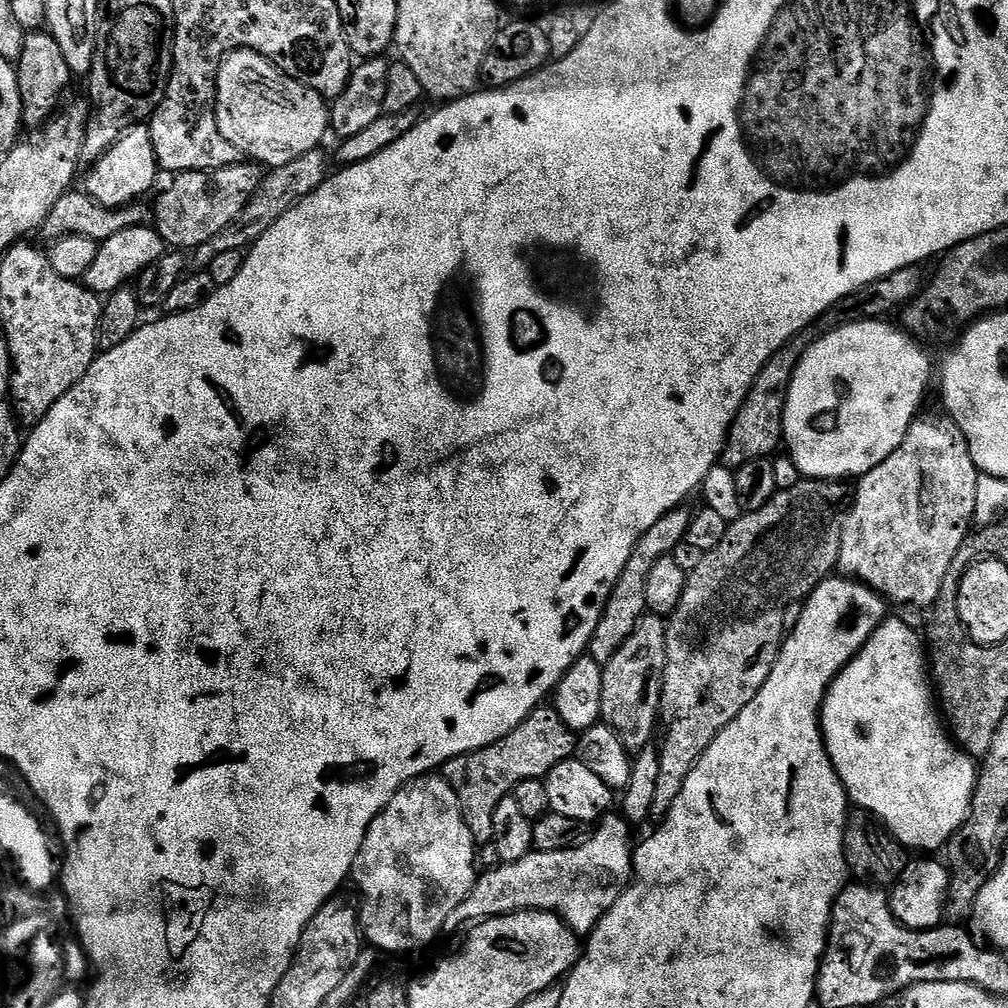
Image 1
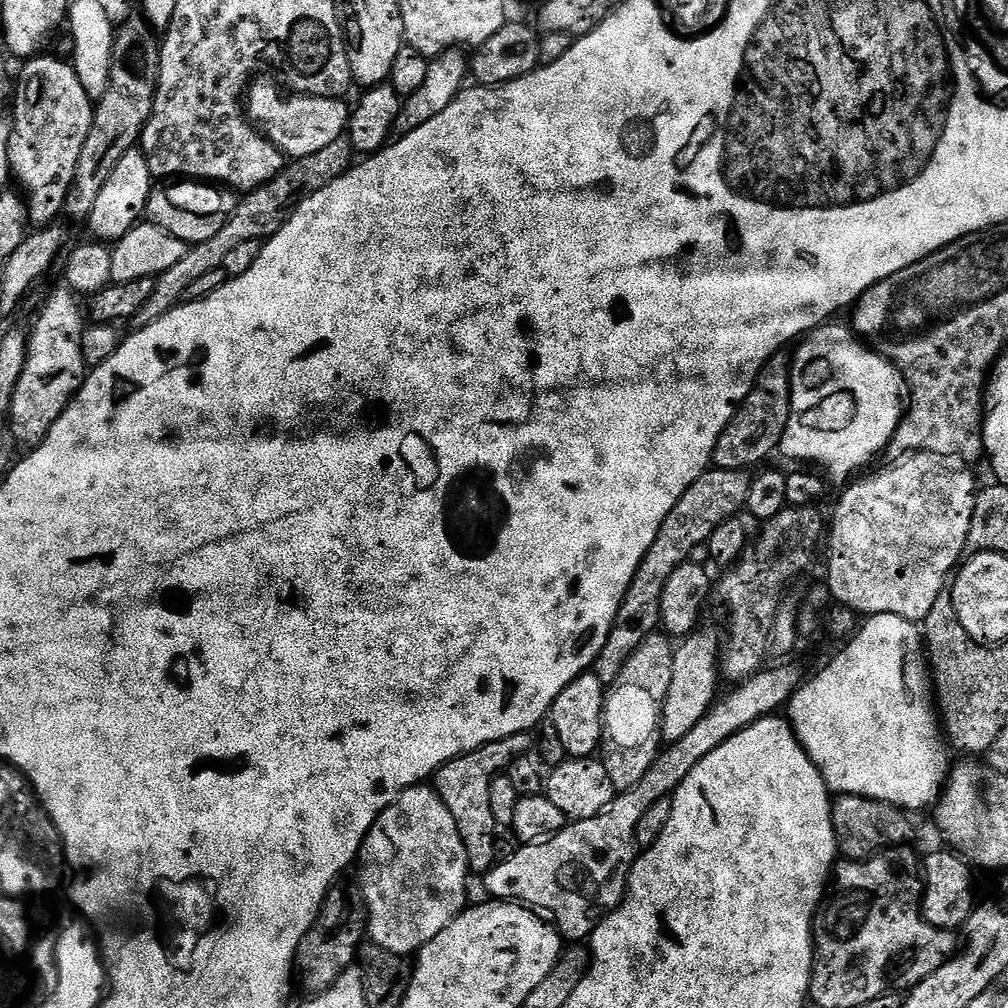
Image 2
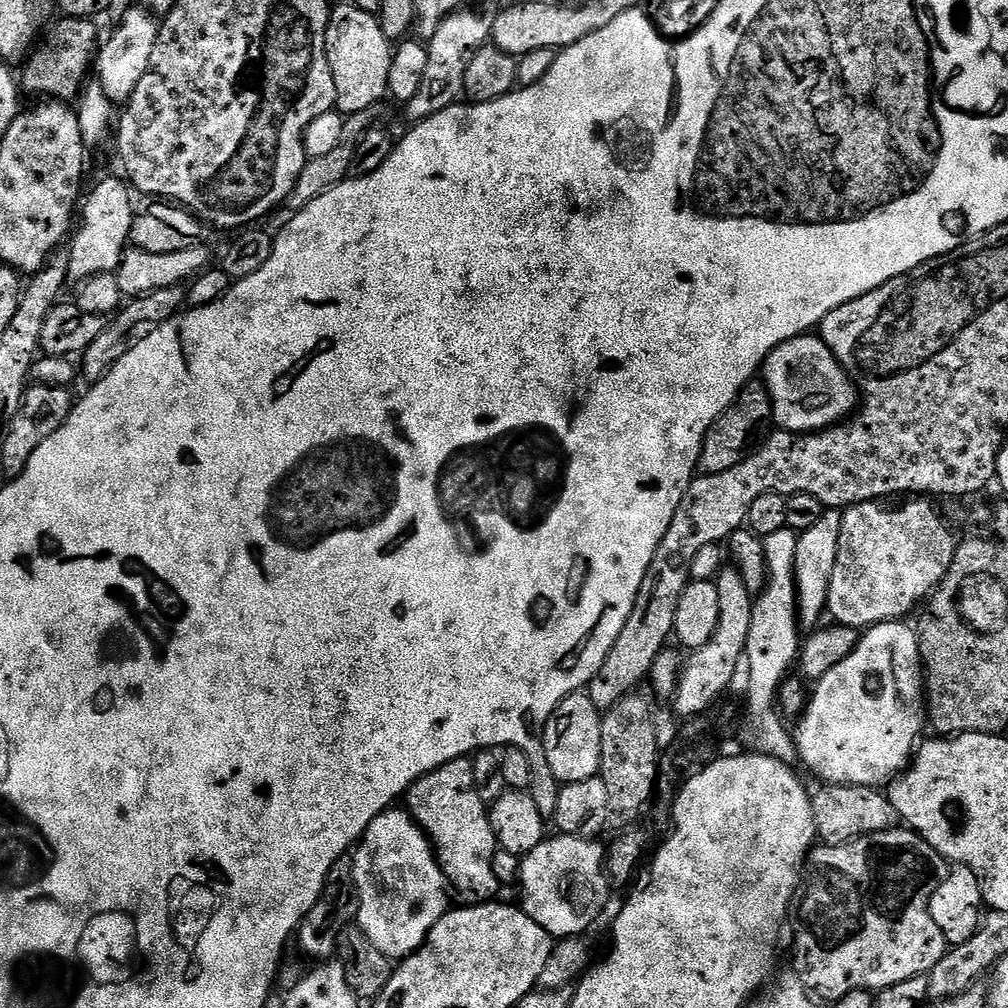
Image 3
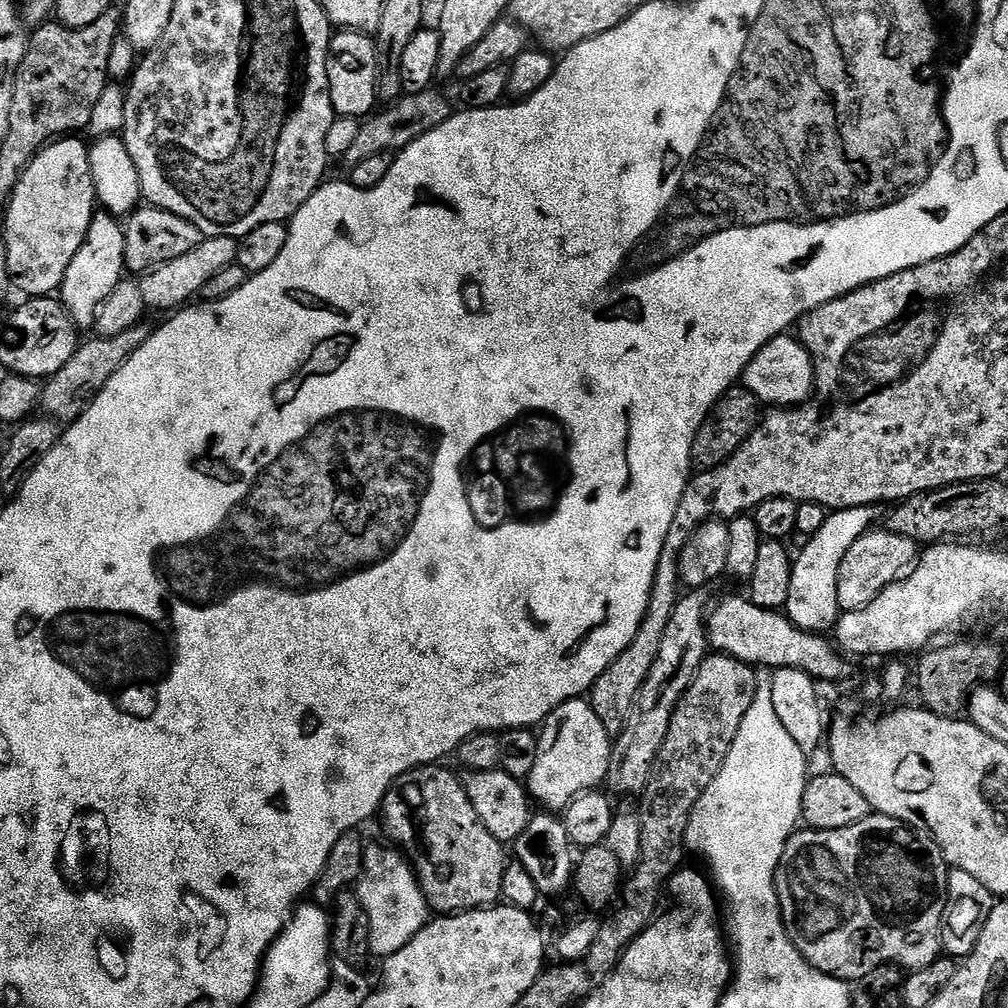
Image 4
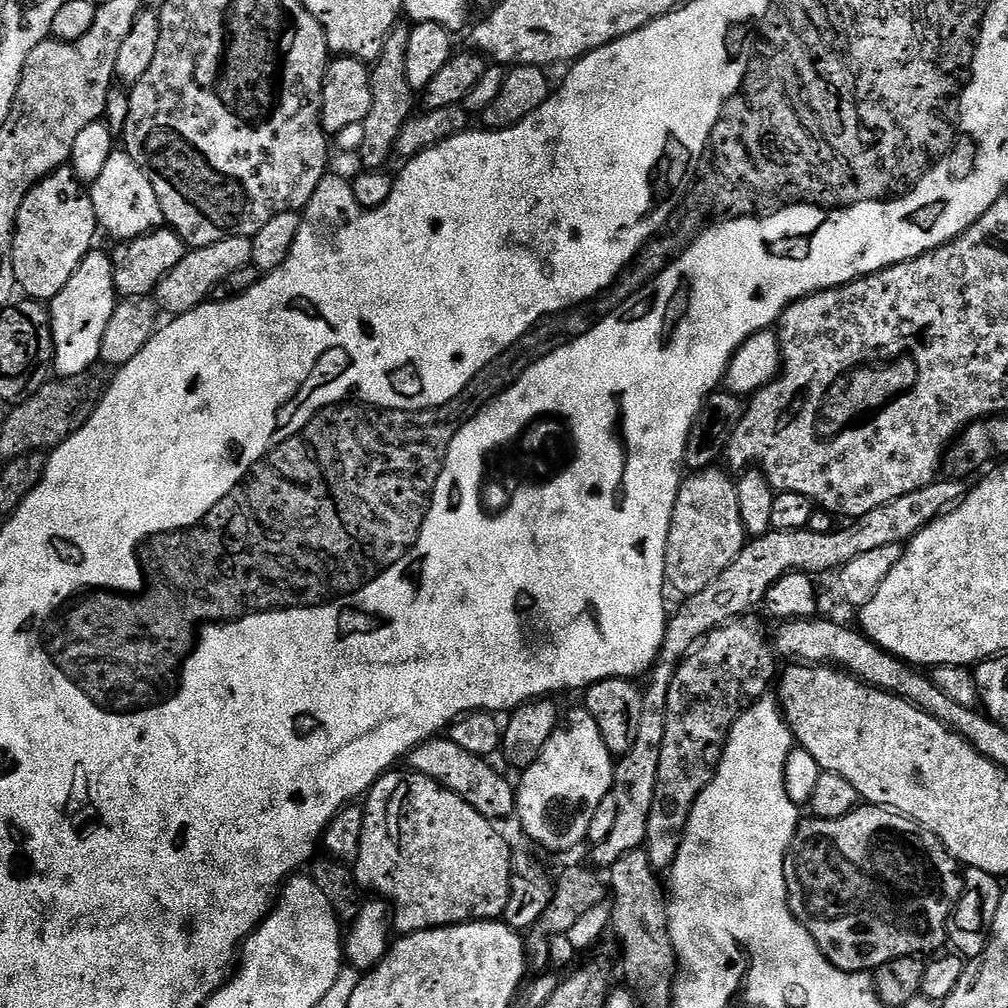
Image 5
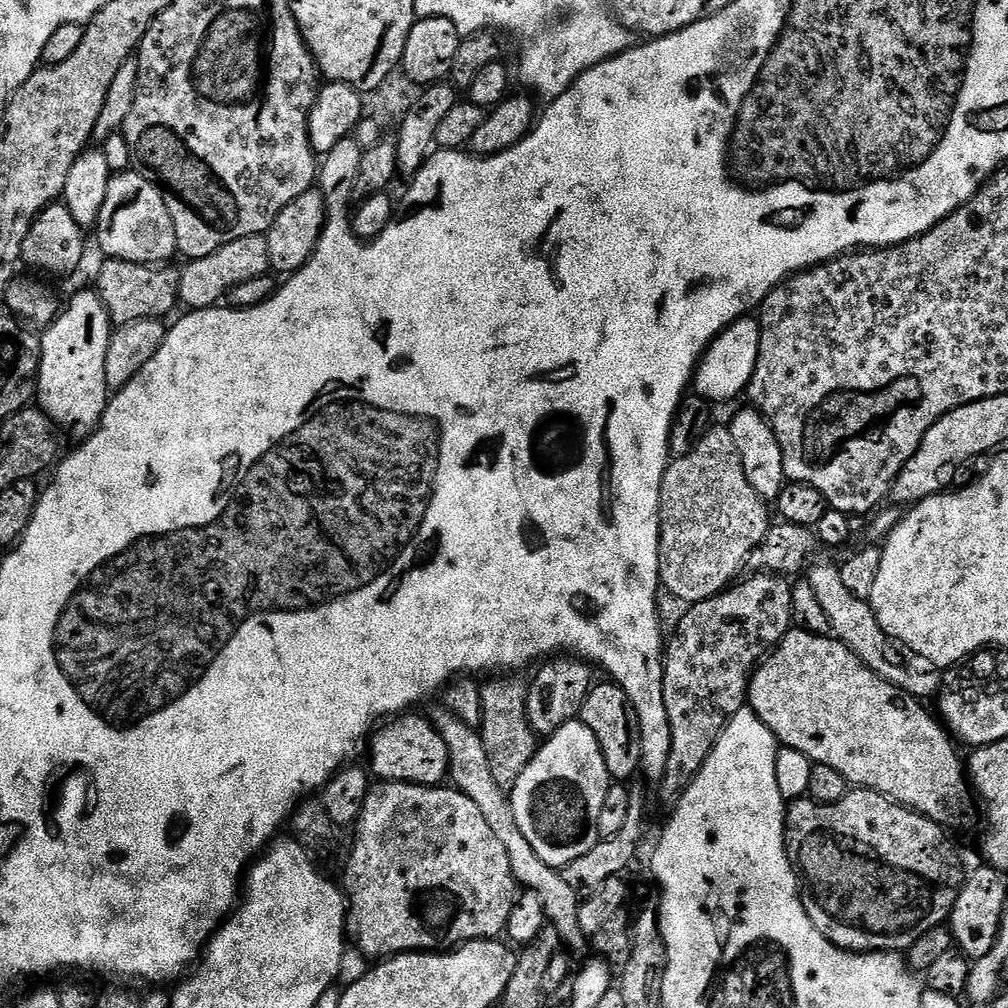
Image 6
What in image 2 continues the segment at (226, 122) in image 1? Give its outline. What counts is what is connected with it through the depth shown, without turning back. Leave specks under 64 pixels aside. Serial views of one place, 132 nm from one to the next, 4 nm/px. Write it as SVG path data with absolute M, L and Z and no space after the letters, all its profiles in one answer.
M253 79L247 85L246 115L249 121L255 124L257 129L284 153L285 157L295 158L315 154L318 150L326 150L326 146L330 146L330 142L341 139L345 135L350 108L347 103L343 104L345 102L343 99L334 96L301 96L299 94L288 94L288 97L284 97L285 93L282 91L281 85L275 79L272 79L273 81L260 79Z

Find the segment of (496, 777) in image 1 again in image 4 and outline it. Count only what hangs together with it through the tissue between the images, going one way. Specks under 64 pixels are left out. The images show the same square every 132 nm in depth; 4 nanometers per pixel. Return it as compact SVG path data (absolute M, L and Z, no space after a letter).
M439 763L425 764L424 767L410 770L396 779L384 796L384 828L393 840L391 843L416 869L416 876L433 913L471 912L495 905L502 896L502 878L506 867L505 845L500 844L498 838L494 838L494 834L486 830L482 818L478 818L478 810L474 810L466 794L463 779L459 775L456 777L450 769L440 767L444 766Z

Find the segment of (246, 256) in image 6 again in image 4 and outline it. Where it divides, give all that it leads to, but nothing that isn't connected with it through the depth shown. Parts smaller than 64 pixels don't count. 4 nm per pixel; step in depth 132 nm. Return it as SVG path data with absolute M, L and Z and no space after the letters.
M210 236L201 239L200 244L194 246L194 250L190 250L190 254L182 254L182 258L174 258L174 262L159 264L152 271L143 273L138 283L142 290L142 302L145 309L157 308L160 312L169 311L168 313L183 309L185 305L199 297L202 286L206 286L206 282L210 282L214 274L219 274L220 271L226 270L226 266L236 263L237 254L237 237Z

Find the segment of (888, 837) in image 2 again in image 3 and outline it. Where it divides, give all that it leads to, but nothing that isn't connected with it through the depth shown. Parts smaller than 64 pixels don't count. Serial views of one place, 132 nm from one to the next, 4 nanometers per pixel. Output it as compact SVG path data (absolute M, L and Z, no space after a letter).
M824 784L812 796L816 816L816 835L825 845L848 844L860 836L869 836L897 827L894 806L879 787L867 784Z

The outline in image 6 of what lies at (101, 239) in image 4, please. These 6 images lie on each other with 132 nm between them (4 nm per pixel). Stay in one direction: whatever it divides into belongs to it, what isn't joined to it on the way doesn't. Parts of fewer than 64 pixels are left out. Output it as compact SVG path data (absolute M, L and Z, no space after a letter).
M94 290L78 293L69 304L67 301L60 315L43 329L36 396L40 411L48 415L57 429L91 433L109 408L106 350L110 346L113 331L114 325L108 317L106 306Z

